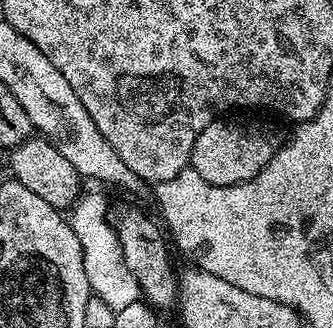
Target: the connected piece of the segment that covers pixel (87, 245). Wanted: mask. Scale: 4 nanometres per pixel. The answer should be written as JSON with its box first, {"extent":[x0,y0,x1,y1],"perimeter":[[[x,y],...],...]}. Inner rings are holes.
{"extent":[70,194,140,310],"perimeter":[[[87,194],[77,199],[70,212],[70,221],[82,245],[83,267],[86,268],[89,289],[113,310],[121,310],[126,305],[139,301],[140,289],[133,274],[126,268],[105,198],[100,194]]]}

